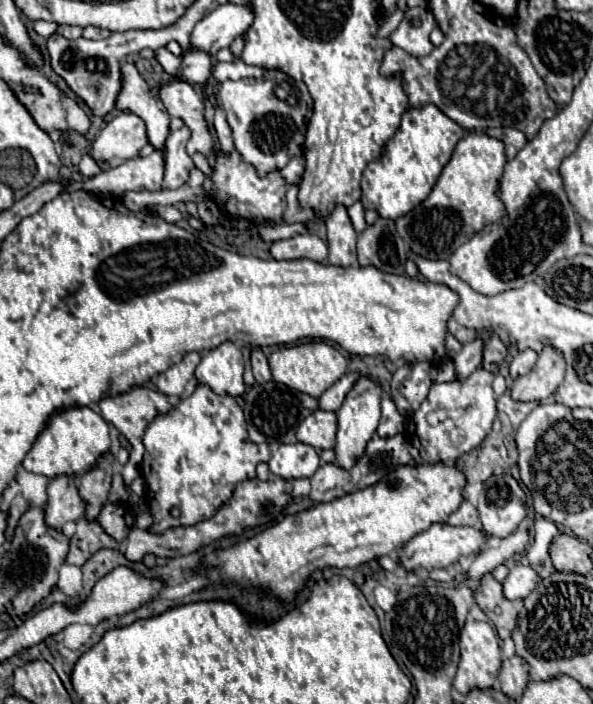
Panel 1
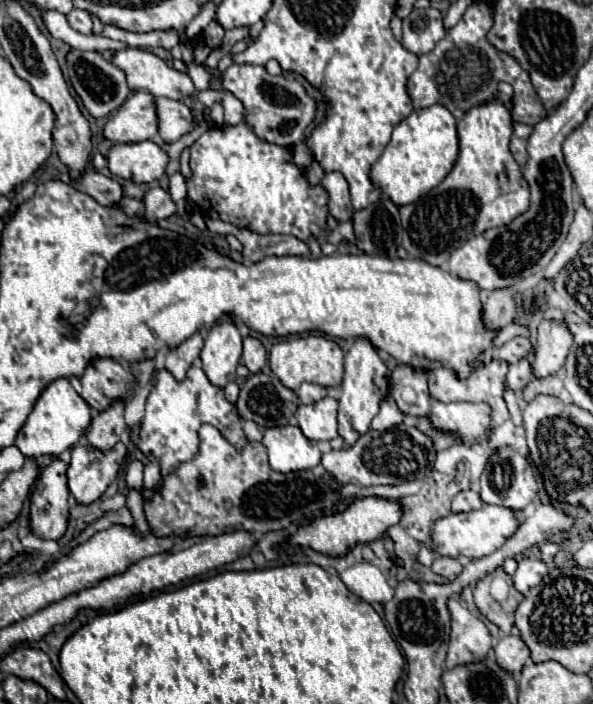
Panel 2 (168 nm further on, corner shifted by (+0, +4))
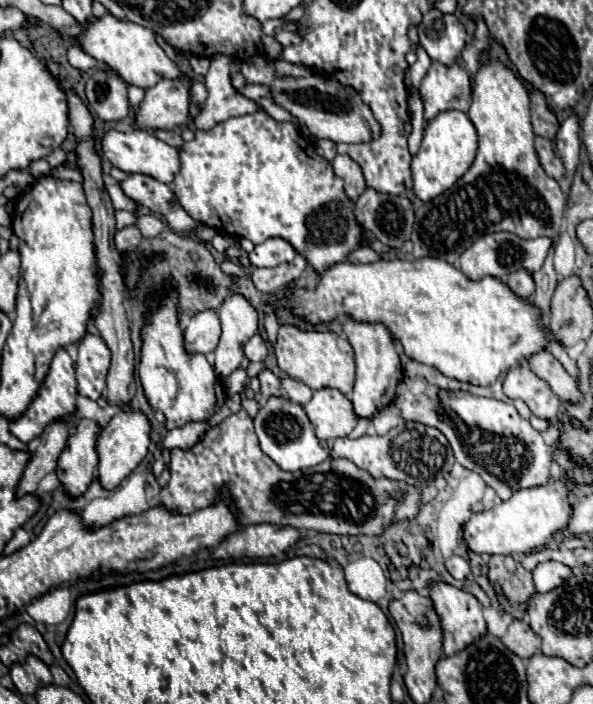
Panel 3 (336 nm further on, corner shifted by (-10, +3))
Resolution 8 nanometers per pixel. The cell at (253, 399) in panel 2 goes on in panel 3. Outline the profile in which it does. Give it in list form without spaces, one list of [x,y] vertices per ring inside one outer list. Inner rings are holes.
[[[260,370],[258,372],[258,380],[260,380],[260,392],[264,398],[268,396],[284,396],[284,392],[280,390],[280,378],[274,376],[270,370]]]

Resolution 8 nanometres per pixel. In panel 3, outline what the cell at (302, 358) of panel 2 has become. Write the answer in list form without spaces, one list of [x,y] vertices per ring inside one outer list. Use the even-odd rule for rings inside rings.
[[[280,326],[278,342],[274,346],[278,366],[290,378],[304,382],[312,390],[330,386],[340,390],[344,396],[352,394],[354,386],[354,350],[350,342],[334,332],[318,332],[318,330],[300,330],[296,326]]]

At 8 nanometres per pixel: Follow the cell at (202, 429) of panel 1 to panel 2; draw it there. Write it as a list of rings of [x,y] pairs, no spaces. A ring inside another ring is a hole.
[[[192,365],[186,373],[186,381],[176,383],[176,379],[162,369],[158,375],[158,381],[154,389],[150,391],[146,399],[146,413],[140,423],[140,443],[138,449],[148,455],[152,453],[154,459],[160,465],[160,475],[166,477],[178,469],[178,465],[192,461],[198,455],[200,449],[200,439],[198,439],[198,427],[202,423],[214,425],[230,445],[234,445],[238,451],[242,451],[250,441],[242,429],[238,411],[234,405],[226,399],[224,391],[220,387],[214,387],[206,373],[198,367]]]

